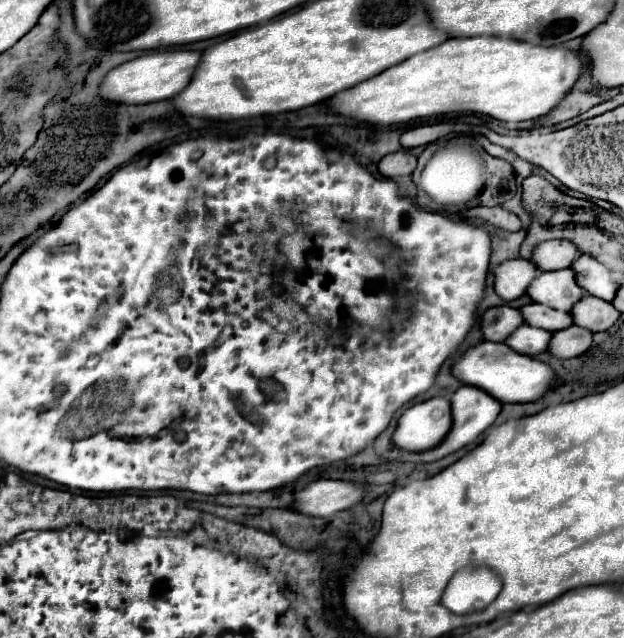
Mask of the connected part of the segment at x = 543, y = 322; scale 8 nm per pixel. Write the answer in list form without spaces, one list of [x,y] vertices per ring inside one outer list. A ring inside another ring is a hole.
[[[540,303],[524,305],[524,307],[520,307],[520,313],[522,313],[526,325],[540,327],[540,329],[546,329],[546,331],[550,331],[550,333],[560,331],[564,325],[566,325],[566,327],[572,325],[572,317],[570,317],[568,313],[550,309],[550,307],[540,305]],[[558,325],[562,325],[562,327],[558,327]]]

